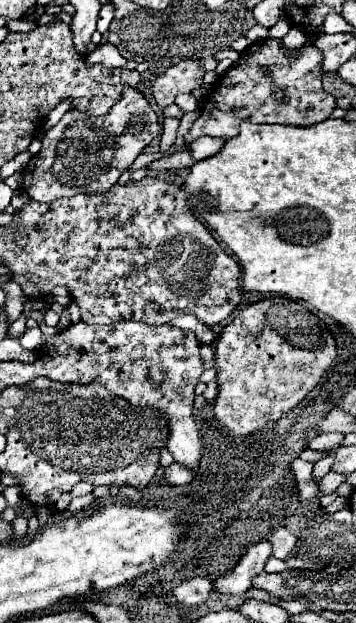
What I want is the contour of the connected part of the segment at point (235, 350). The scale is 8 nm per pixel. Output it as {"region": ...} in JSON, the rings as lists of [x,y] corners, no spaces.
{"region":[[[282,296],[244,306],[238,316],[222,328],[214,346],[214,368],[218,372],[218,396],[214,400],[216,422],[234,436],[250,436],[264,426],[277,422],[280,416],[298,406],[316,388],[334,358],[336,342],[328,326],[308,306]]]}

